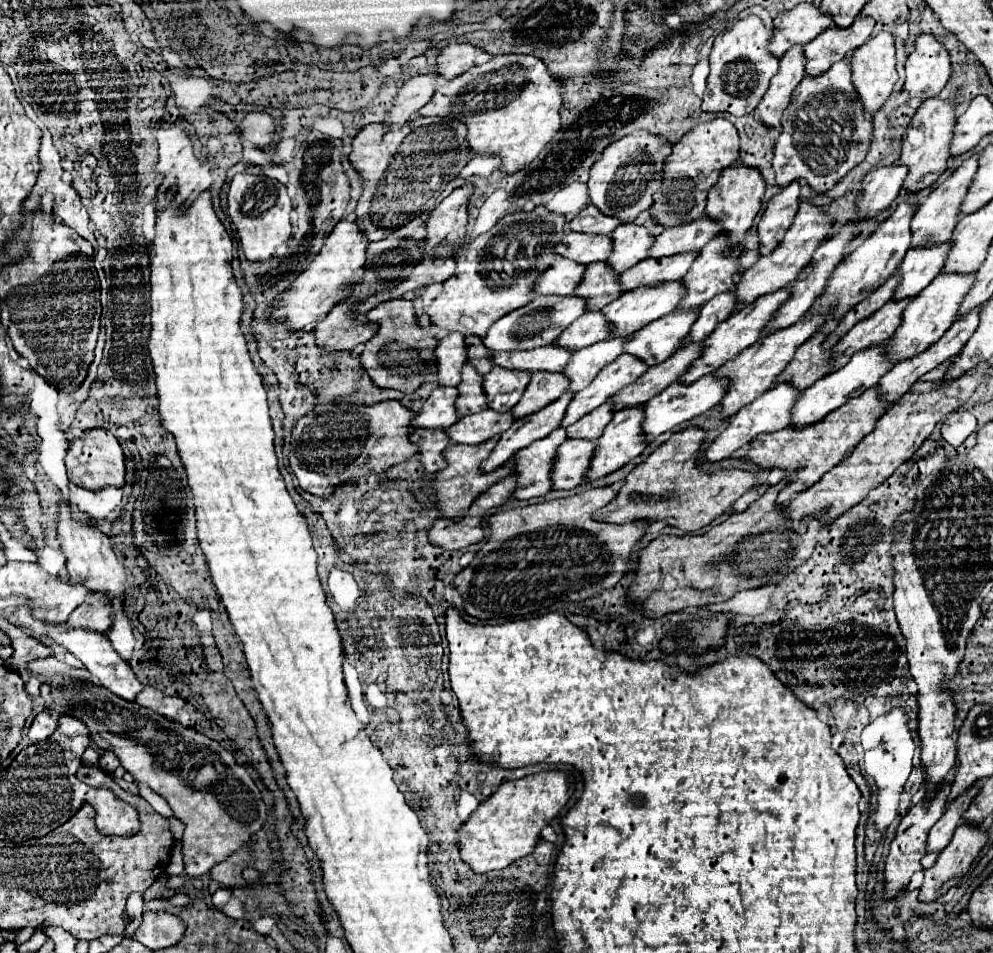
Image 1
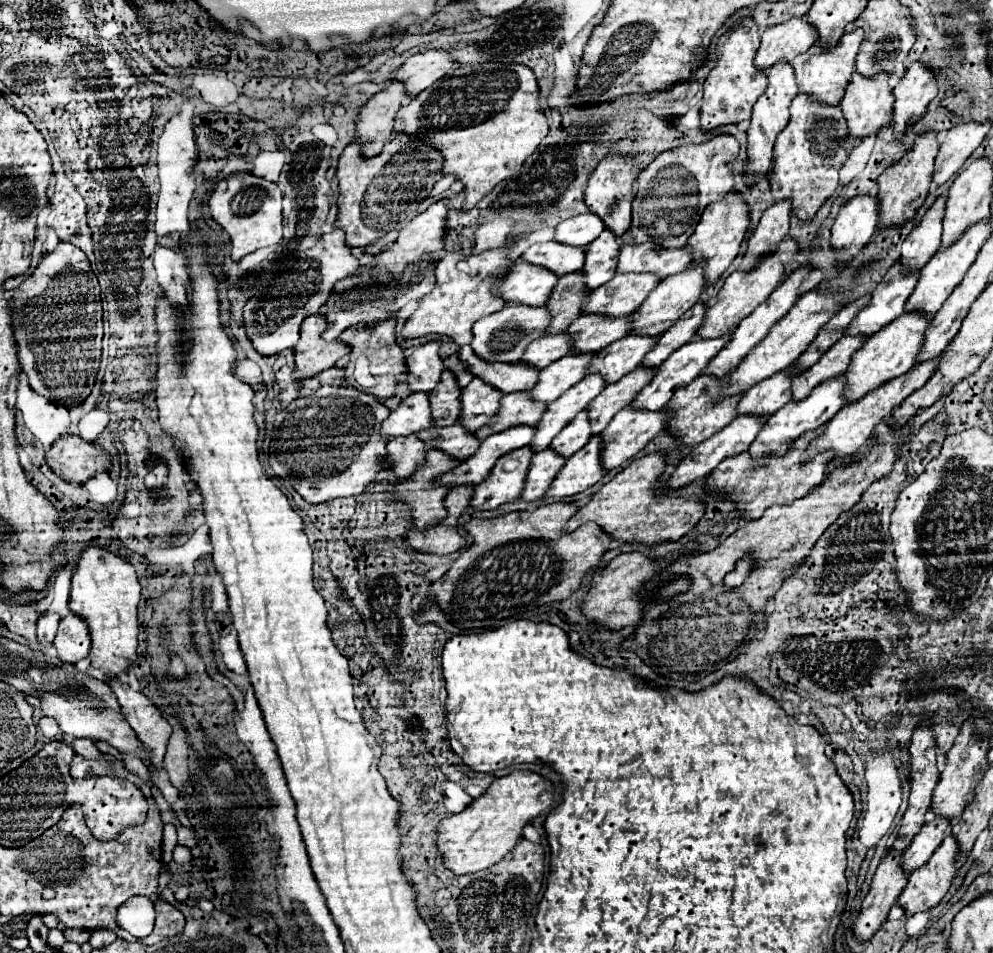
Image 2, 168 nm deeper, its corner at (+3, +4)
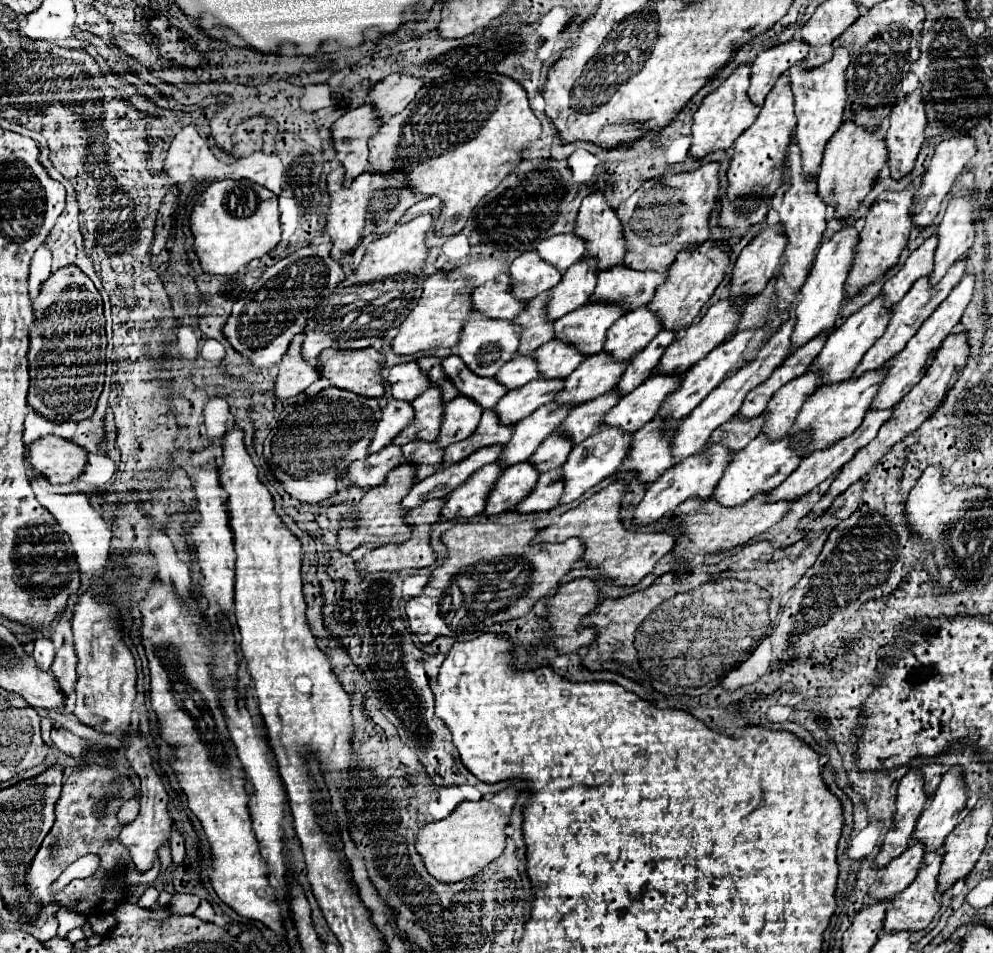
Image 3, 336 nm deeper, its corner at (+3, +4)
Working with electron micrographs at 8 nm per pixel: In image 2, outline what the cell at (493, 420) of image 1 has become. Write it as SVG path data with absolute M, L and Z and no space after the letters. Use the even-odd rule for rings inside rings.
M459 423L451 427L431 427L417 435L425 445L447 453L457 461L471 457L471 453L475 453L481 443L473 433L467 433L465 427Z

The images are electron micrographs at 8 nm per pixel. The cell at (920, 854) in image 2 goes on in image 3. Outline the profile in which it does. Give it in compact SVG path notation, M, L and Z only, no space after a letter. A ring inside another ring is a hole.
M913 841L913 845L905 853L901 853L901 857L895 857L887 865L887 873L881 877L881 885L873 893L873 899L891 899L895 893L909 887L923 865L923 857L925 857L923 843Z

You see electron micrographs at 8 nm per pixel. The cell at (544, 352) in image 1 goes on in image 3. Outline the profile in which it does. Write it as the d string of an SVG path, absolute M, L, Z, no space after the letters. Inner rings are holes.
M449 355L443 359L443 369L447 371L447 377L455 381L455 387L459 389L461 395L471 397L483 405L483 409L495 407L497 401L509 391L503 383L499 383L495 377L479 377L463 365L463 359L459 355Z

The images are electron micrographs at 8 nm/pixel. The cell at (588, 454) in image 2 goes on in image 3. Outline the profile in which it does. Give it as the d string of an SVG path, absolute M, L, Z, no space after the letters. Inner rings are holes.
M557 467L547 473L541 473L533 493L527 499L523 499L515 509L521 513L547 511L557 507L561 503L561 497L563 497L563 467Z

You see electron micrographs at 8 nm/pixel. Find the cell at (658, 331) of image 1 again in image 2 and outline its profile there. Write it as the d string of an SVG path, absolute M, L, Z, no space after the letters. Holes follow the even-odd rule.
M629 333L627 337L621 337L599 351L599 357L591 361L591 373L599 373L607 385L615 383L623 375L631 373L631 369L637 369L641 359L657 345L657 341L659 337L641 337Z

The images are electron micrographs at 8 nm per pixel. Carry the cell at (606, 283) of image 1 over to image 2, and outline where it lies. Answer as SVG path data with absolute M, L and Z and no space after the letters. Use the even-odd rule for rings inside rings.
M569 273L561 277L547 299L547 309L551 309L551 325L547 325L547 333L563 333L581 313L581 303L589 293L583 287L583 273Z

